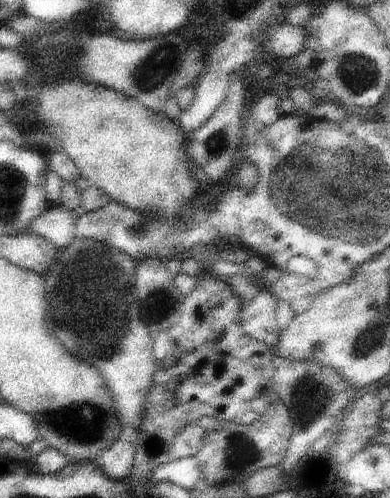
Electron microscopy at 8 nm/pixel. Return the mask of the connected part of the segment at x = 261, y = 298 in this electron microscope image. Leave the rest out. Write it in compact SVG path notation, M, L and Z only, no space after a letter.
M262 288L252 300L242 307L242 322L246 334L250 338L264 342L274 351L280 338L280 326L276 322L278 298L272 294L270 288Z

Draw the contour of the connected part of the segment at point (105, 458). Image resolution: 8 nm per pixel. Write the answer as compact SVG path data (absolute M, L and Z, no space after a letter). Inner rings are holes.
M116 440L110 448L102 450L95 463L110 478L127 481L132 474L135 461L135 448L133 443L125 440Z

